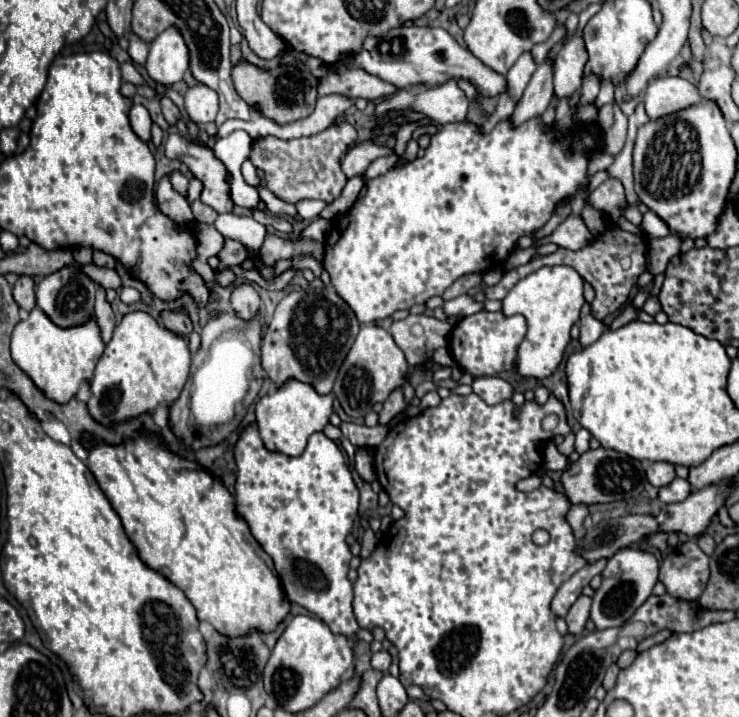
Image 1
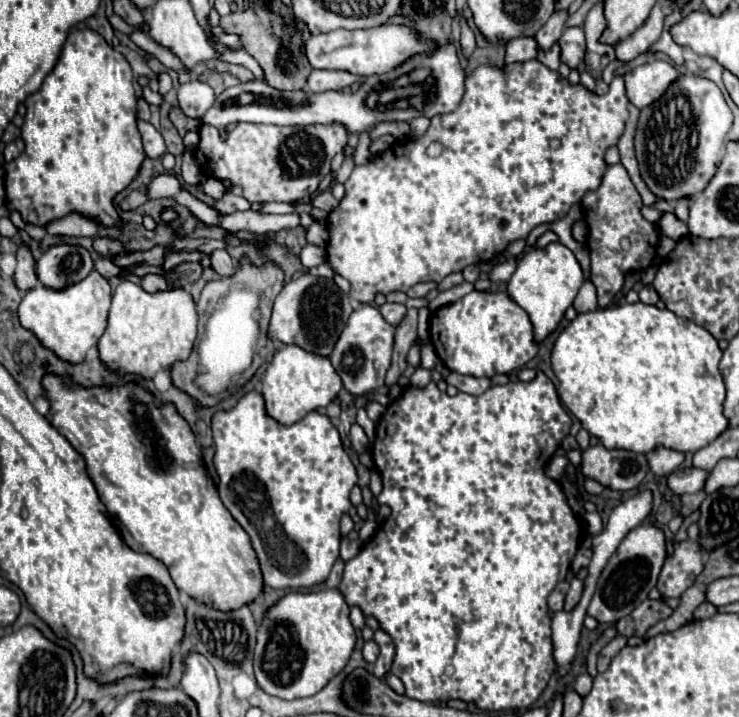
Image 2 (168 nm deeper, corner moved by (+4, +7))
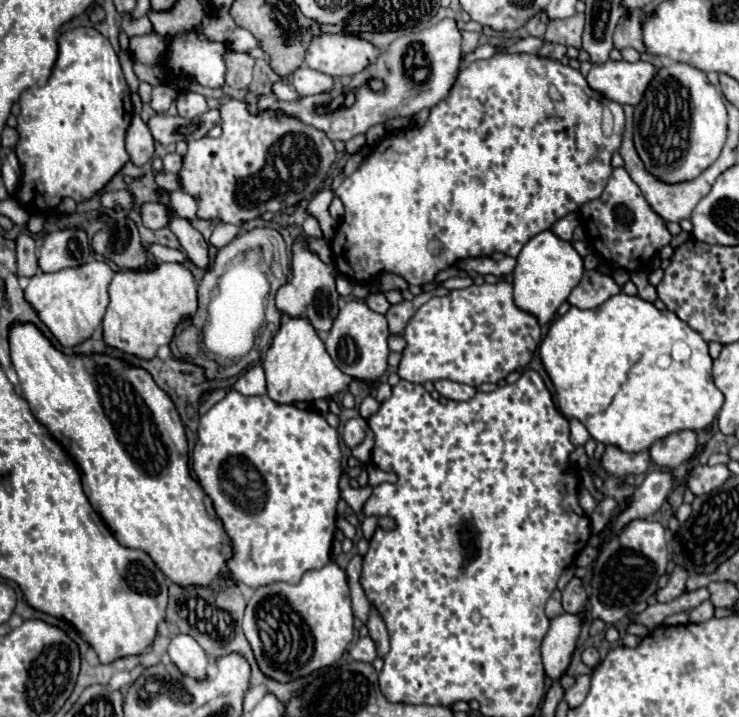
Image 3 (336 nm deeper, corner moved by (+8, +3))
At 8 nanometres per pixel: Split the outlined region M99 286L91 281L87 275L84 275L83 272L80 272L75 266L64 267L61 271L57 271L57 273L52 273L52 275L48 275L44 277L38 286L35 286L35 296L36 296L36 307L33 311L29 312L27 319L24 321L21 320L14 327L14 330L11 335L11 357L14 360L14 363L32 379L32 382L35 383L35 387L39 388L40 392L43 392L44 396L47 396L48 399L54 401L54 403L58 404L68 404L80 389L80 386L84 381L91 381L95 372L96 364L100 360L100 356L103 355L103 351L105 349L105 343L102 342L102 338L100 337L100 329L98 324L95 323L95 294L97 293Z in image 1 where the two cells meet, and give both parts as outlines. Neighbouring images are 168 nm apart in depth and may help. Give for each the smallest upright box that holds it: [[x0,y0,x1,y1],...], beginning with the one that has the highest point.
[[35,266,99,328],[11,307,105,404]]

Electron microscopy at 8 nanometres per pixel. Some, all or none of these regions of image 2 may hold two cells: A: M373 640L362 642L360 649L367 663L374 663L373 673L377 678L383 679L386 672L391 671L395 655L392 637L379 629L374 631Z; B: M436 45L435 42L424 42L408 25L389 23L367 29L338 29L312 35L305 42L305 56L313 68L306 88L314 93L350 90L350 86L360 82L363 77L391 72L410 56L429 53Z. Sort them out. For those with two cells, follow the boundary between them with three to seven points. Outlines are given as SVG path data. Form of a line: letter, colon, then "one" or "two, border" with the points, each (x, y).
A: two, border (373, 639), (378, 646), (378, 655), (375, 662)
B: two, border (313, 69), (345, 70), (353, 73), (360, 79)

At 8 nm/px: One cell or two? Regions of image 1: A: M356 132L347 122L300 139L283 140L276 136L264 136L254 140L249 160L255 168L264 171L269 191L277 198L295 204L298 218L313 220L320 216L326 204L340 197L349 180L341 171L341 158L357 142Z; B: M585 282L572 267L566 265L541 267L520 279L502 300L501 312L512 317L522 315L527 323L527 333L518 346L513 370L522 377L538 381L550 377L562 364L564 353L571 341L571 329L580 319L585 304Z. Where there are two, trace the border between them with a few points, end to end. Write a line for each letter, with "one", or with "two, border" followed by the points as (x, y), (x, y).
A: two, border (327, 203), (321, 199), (302, 198), (295, 204)
B: one

